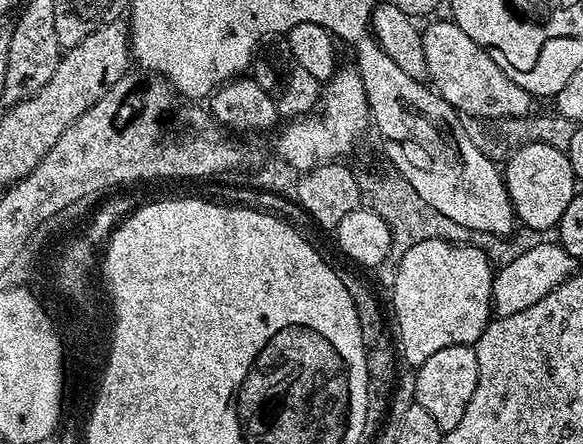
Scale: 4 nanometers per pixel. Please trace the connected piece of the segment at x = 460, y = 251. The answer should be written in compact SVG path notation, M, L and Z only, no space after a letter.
M445 240L418 242L417 246L412 246L406 251L395 270L391 308L395 311L395 328L399 331L397 352L401 360L412 366L418 366L425 362L425 358L433 358L437 350L445 350L445 346L454 344L474 346L479 341L493 316L491 306L493 265L483 249L475 247L474 244L451 243Z

